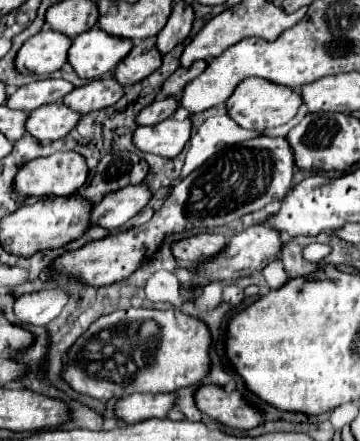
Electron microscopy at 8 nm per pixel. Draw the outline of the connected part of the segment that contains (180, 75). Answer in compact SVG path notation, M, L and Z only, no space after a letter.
M195 61L191 67L179 67L179 69L165 81L165 87L163 87L165 95L179 97L181 91L185 89L185 85L187 85L191 79L199 77L199 75L207 69L207 65L209 65L207 61Z

